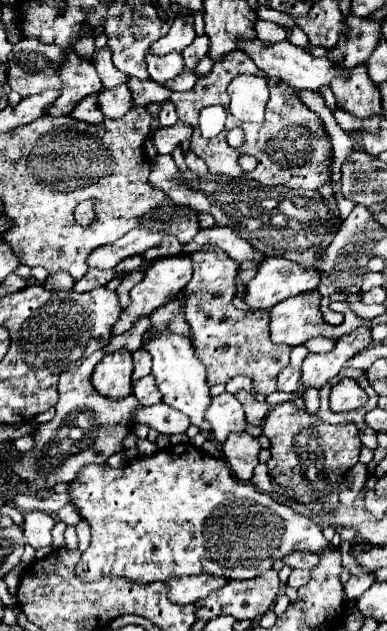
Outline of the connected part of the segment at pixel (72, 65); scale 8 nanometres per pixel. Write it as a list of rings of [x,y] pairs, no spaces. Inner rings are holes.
[[[67,49],[67,57],[63,67],[59,69],[59,77],[63,79],[59,99],[47,109],[47,115],[69,115],[71,107],[75,107],[83,97],[101,91],[101,79],[91,61],[75,55],[73,49]]]

